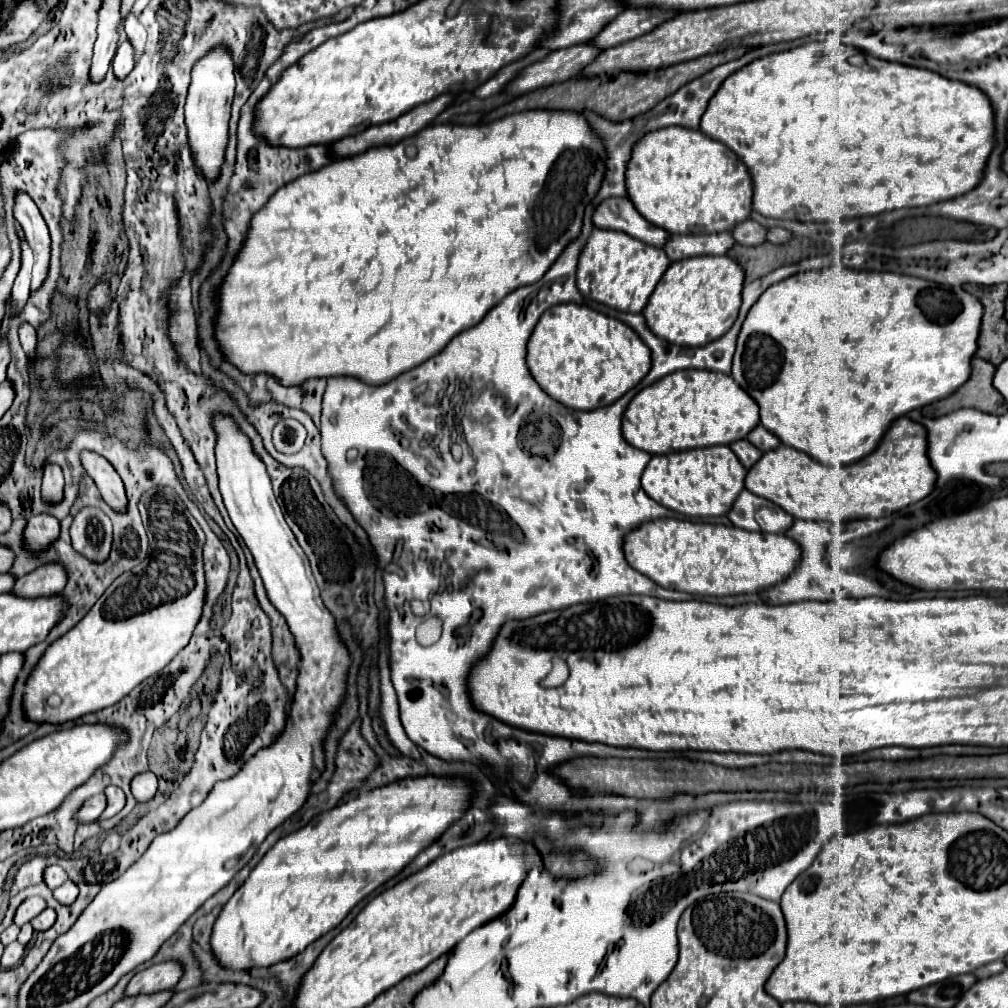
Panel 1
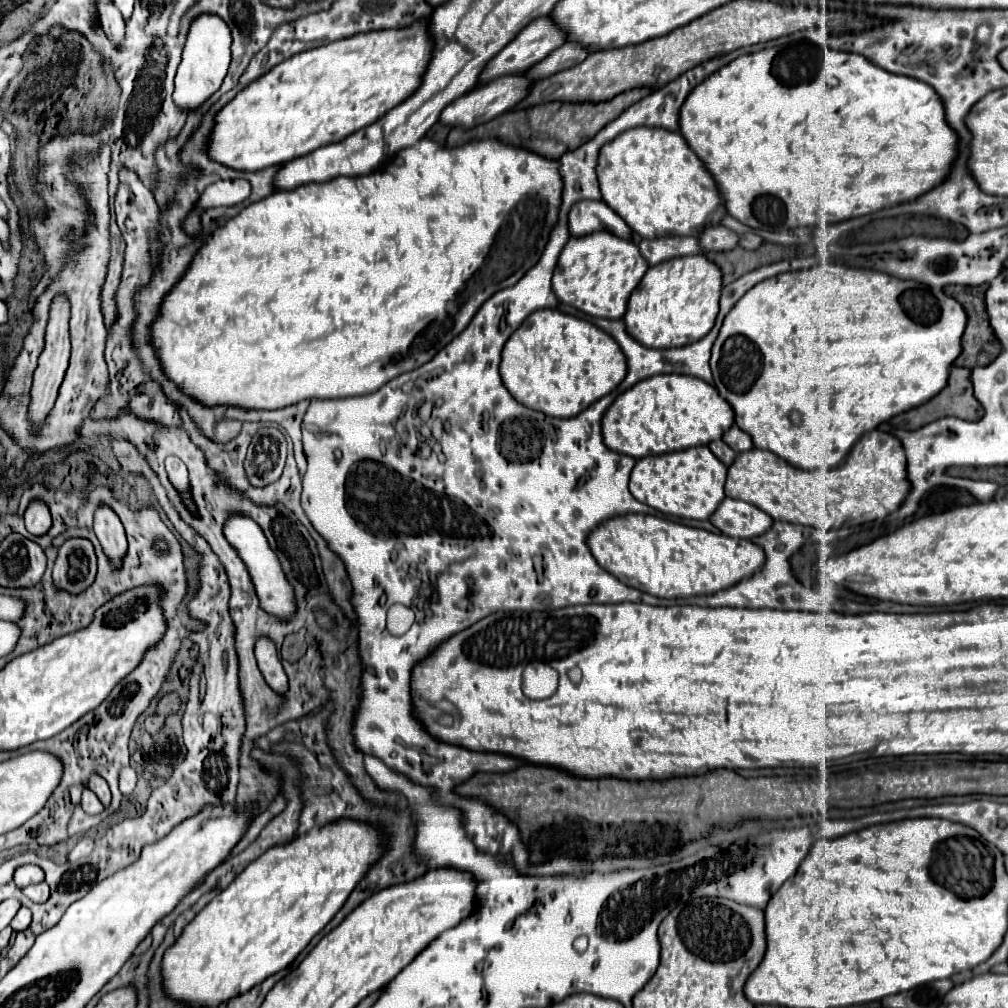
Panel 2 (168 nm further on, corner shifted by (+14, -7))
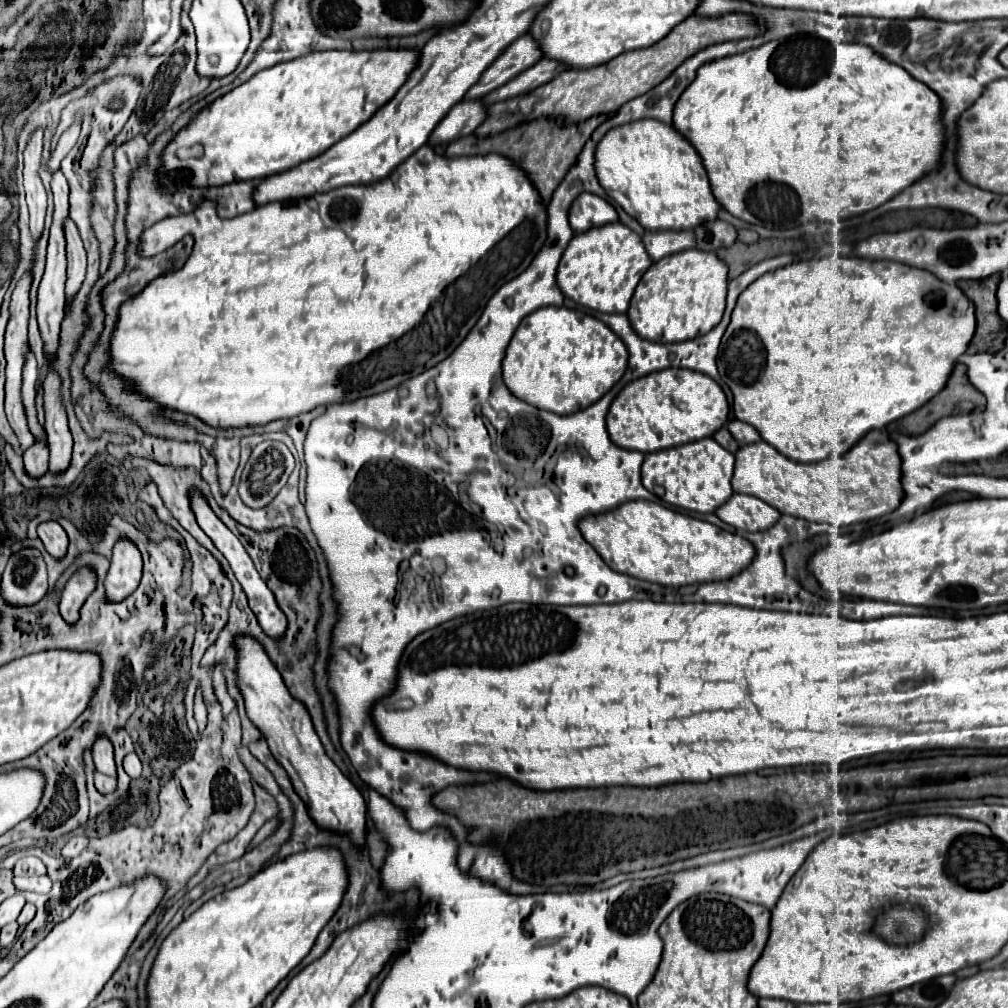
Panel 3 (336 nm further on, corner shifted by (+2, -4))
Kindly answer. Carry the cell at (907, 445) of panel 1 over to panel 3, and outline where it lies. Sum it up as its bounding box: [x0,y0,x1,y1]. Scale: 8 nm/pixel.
[733,430,903,528]

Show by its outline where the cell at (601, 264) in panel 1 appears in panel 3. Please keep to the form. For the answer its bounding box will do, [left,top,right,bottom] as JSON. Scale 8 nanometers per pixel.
[557,222,651,312]

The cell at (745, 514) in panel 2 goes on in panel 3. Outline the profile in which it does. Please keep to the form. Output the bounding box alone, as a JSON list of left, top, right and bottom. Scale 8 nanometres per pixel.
[715,494,779,532]

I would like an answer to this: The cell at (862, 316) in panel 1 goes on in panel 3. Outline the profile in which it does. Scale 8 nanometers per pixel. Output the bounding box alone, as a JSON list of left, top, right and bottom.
[717,254,975,462]

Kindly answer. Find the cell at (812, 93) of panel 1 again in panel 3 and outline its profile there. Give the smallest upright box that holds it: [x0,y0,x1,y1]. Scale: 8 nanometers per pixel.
[673,36,941,228]

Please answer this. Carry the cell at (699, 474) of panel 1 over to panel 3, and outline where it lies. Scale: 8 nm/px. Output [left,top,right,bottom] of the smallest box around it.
[641,438,735,512]

